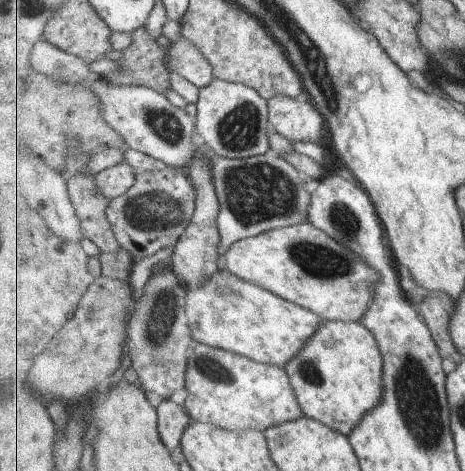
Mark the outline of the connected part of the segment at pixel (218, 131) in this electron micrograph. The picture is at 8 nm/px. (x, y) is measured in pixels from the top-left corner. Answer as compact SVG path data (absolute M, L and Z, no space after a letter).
M219 78L214 80L204 88L199 89L197 108L197 139L215 155L229 159L247 159L265 155L269 152L268 134L271 130L269 121L269 106L267 100L254 90L253 87L242 83L225 81Z

